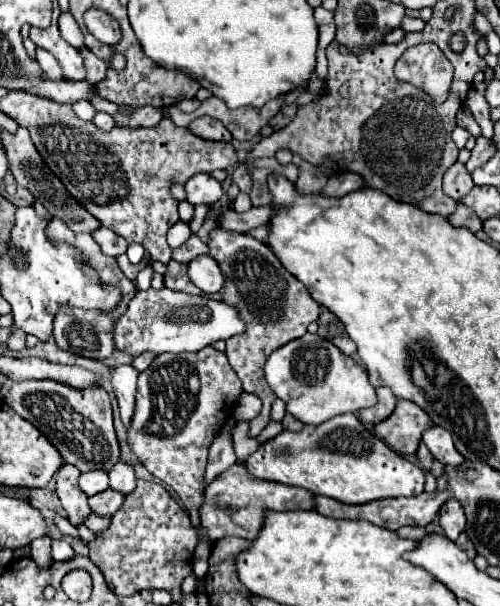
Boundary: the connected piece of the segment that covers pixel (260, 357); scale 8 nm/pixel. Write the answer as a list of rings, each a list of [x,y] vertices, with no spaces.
[[[213,229],[207,245],[211,251],[209,255],[217,261],[223,275],[227,277],[227,283],[223,287],[223,299],[225,303],[231,303],[233,307],[237,307],[237,311],[241,311],[241,317],[247,325],[243,335],[227,339],[225,355],[239,379],[243,381],[243,389],[247,393],[257,395],[263,401],[261,413],[249,423],[249,437],[257,437],[263,431],[263,427],[267,427],[271,403],[275,401],[275,395],[265,385],[265,361],[277,347],[283,347],[285,343],[307,333],[307,325],[311,321],[317,321],[319,317],[319,305],[311,299],[311,295],[299,283],[299,279],[293,277],[281,265],[281,261],[273,255],[271,247],[259,243],[251,235]]]

